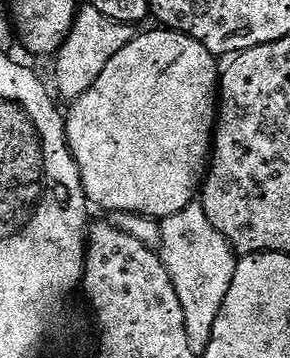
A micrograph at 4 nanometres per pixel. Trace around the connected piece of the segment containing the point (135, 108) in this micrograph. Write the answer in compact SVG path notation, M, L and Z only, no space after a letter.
M157 29L147 35L138 33L133 41L125 45L104 67L96 83L78 99L73 100L74 107L65 116L66 143L70 146L70 152L74 154L80 177L84 185L84 193L91 204L103 207L106 211L121 213L124 215L147 215L149 219L159 221L180 213L188 204L195 202L196 192L201 188L208 170L208 164L212 158L212 144L214 141L214 129L220 106L220 63L219 60L200 41L192 37L182 35L178 31L169 29Z

